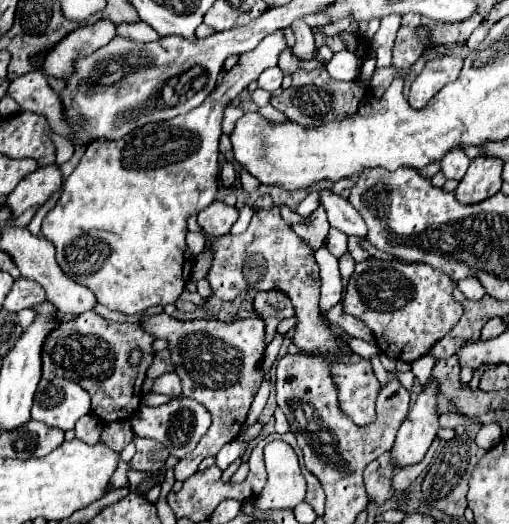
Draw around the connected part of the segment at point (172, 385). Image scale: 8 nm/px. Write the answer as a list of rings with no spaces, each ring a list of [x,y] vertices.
[[[168,372],[168,374],[162,374],[160,378],[154,380],[154,392],[158,394],[166,394],[170,398],[174,396],[180,396],[182,394],[182,386],[180,386],[180,378],[176,372]]]

